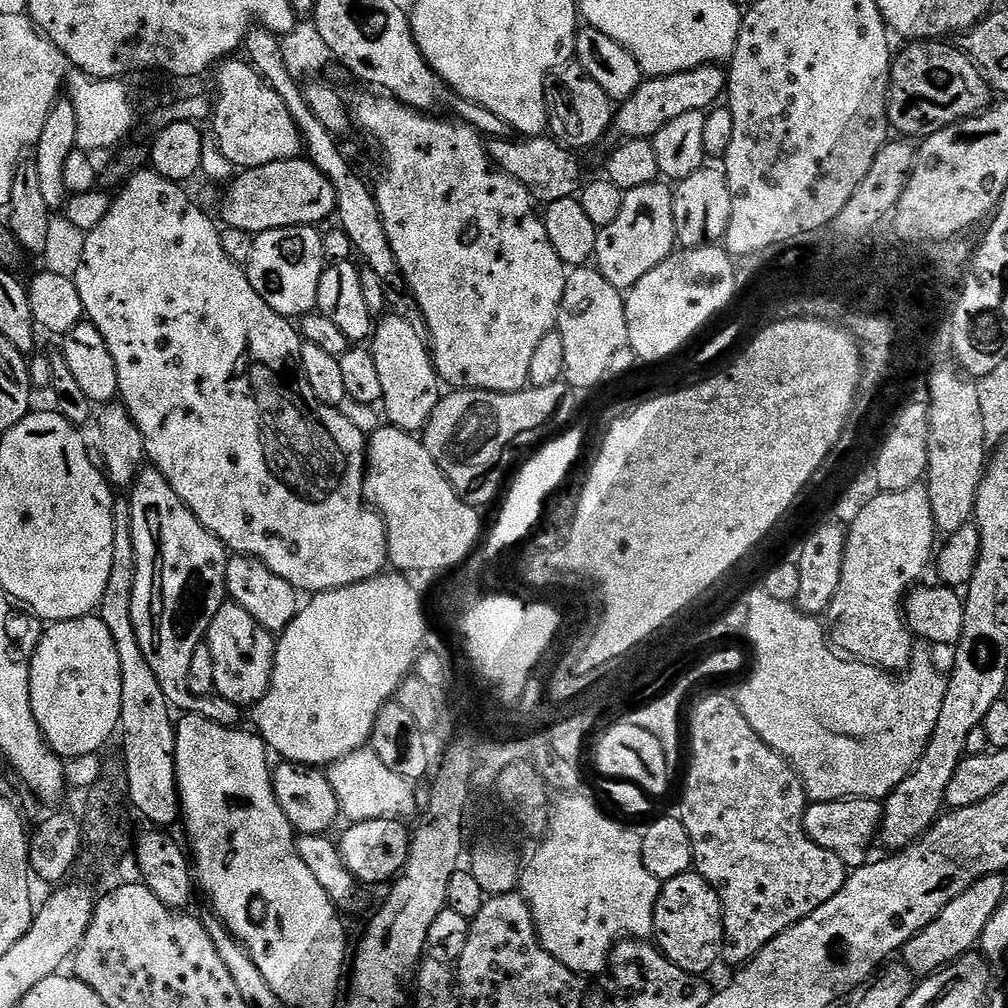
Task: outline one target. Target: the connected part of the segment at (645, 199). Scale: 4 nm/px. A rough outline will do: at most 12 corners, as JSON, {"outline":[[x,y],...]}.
{"outline":[[672,188],[624,193],[594,264],[627,290],[676,247]]}

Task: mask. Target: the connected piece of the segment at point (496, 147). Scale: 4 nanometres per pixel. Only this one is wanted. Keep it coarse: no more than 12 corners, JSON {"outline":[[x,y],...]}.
{"outline":[[551,135],[492,138],[492,163],[553,204],[582,187],[579,155]]}

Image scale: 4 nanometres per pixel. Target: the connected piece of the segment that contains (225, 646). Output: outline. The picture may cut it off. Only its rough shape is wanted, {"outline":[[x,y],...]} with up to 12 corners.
{"outline":[[240,604],[214,614],[206,643],[215,695],[254,706],[272,681],[273,633]]}

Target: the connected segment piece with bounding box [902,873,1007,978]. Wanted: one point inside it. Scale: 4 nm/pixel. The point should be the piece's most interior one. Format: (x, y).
(960, 926)

